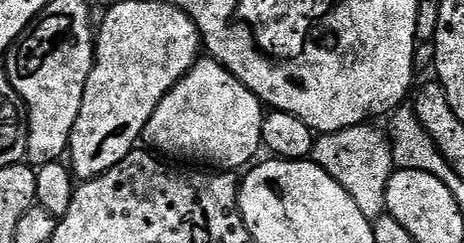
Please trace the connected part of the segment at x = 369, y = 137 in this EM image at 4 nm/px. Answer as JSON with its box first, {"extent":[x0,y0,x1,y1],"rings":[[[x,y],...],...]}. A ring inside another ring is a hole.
{"extent":[311,124,394,220],"rings":[[[372,124],[351,126],[338,132],[319,135],[313,141],[311,161],[330,175],[362,208],[362,212],[373,220],[381,217],[386,210],[386,188],[394,173],[392,165],[392,144],[387,133],[375,130]]]}

